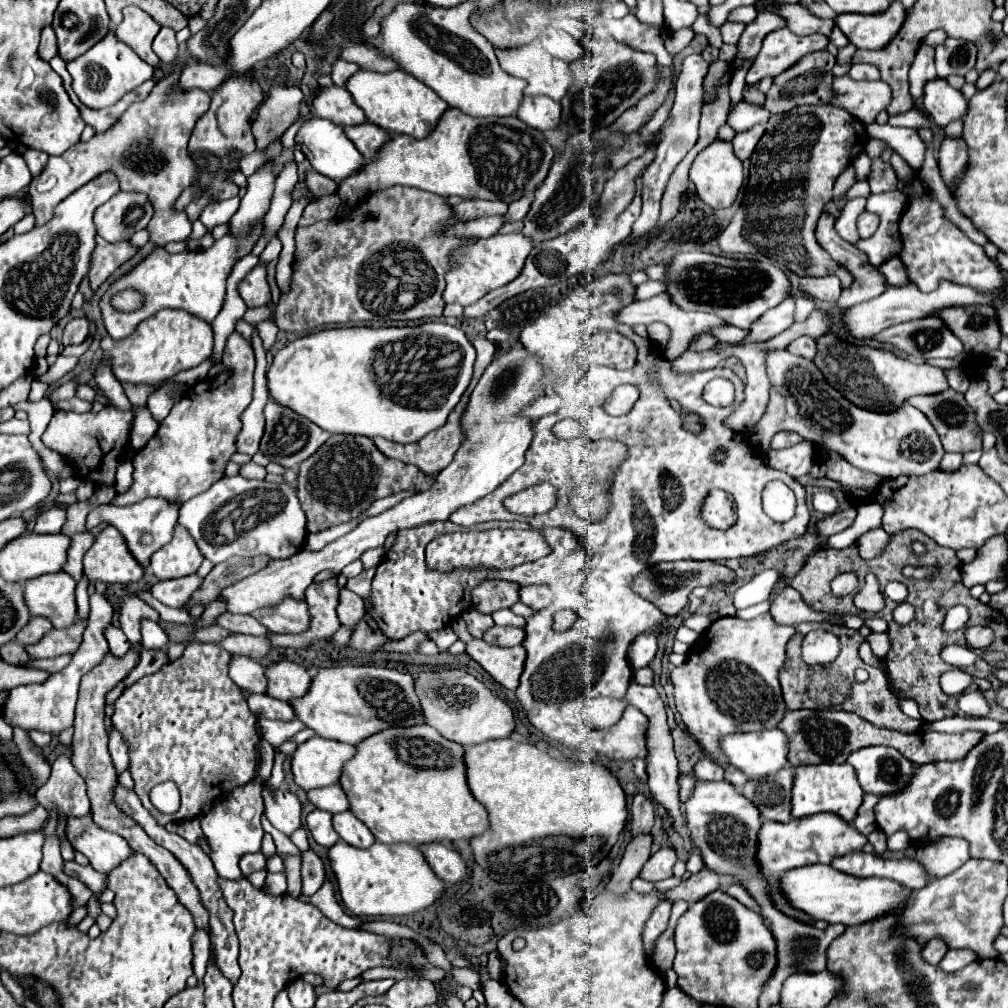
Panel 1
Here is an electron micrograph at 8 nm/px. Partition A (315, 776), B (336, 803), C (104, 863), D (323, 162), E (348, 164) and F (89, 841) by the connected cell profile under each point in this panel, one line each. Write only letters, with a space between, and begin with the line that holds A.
A
B
C F
D E

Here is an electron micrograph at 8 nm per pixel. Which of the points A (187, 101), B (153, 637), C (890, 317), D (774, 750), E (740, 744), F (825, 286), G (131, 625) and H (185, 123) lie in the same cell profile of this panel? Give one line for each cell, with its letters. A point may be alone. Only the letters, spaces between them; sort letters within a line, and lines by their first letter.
A H
B
C
D E
F
G

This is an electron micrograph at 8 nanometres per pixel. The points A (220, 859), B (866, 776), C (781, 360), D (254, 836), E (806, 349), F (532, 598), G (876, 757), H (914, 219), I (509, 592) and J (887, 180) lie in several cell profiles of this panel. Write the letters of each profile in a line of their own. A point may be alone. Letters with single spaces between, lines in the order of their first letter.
A D
B G
C
E
F
H
I
J

